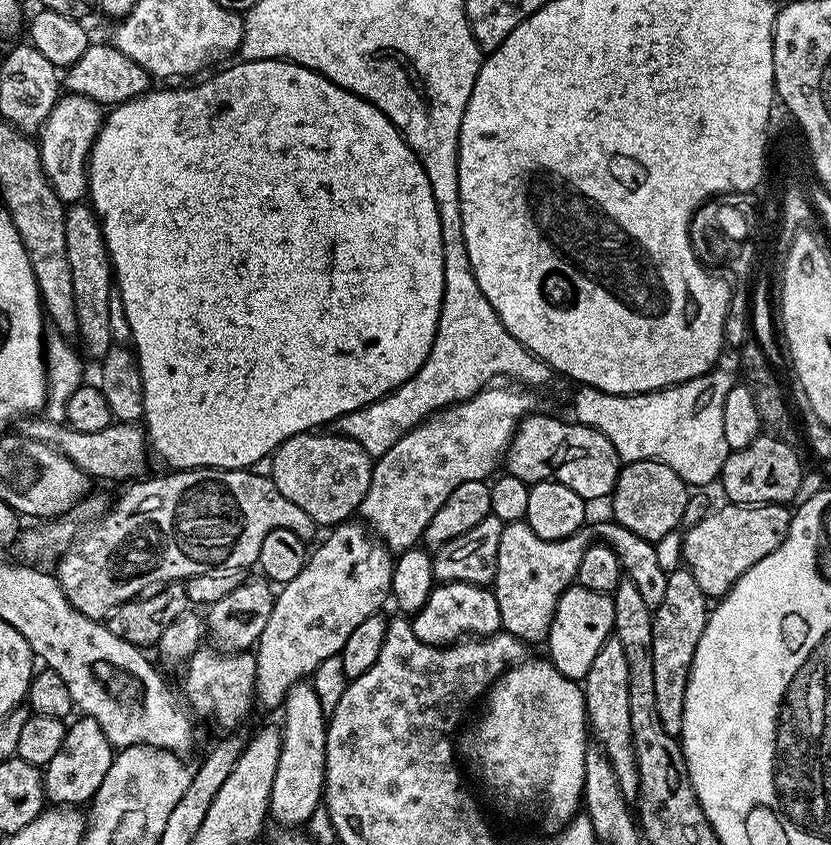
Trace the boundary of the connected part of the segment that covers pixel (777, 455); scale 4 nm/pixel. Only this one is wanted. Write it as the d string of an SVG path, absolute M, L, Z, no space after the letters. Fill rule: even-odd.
M761 434L750 446L729 451L726 462L720 471L719 487L724 487L724 492L729 501L734 504L783 504L795 501L798 486L802 482L806 468L800 465L800 456L797 449L787 444L784 439L771 434Z

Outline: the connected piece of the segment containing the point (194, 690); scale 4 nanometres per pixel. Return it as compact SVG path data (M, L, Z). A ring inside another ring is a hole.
M201 646L187 662L184 672L184 696L188 699L187 707L200 716L209 716L217 720L224 730L232 730L235 724L240 724L248 716L248 711L254 708L256 694L256 657L251 651L241 650L230 653L215 646Z

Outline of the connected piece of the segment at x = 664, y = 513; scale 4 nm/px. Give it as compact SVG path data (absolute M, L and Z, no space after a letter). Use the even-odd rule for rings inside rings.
M629 460L621 467L616 479L610 497L610 516L615 523L626 526L626 530L634 530L634 534L655 542L681 527L689 495L689 485L678 478L670 466L657 460Z

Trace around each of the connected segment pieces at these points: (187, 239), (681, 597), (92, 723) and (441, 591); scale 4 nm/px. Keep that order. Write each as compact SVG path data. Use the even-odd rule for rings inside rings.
M241 59L233 68L224 68L217 76L196 84L193 88L164 88L161 92L149 90L144 95L115 105L112 112L103 117L100 132L88 156L88 190L90 207L100 220L100 229L108 247L108 256L112 260L114 284L122 294L126 306L126 318L132 331L131 343L134 345L136 359L140 362L142 386L144 387L143 427L146 429L148 442L153 453L156 452L168 463L172 470L185 468L242 468L256 466L260 459L271 457L276 447L283 440L296 436L299 432L310 432L321 426L331 425L341 416L350 414L367 404L373 404L384 396L389 396L398 386L402 386L426 362L430 346L434 346L434 334L438 330L438 318L442 310L444 297L444 279L442 278L442 226L438 218L438 206L434 202L434 190L430 190L430 178L422 170L422 162L414 150L404 140L404 133L396 127L381 108L375 108L370 101L363 100L334 82L327 80L320 72L292 64L288 60L248 61Z
M683 566L676 567L669 571L662 606L653 611L652 633L654 634L654 699L658 705L658 718L662 718L666 734L679 737L682 730L682 706L686 706L686 682L690 666L694 662L694 650L698 650L698 638L702 638L702 630L708 621L710 600L704 595L702 586L694 582L694 574L690 574Z
M81 715L68 724L62 750L50 758L43 769L44 794L56 806L84 806L96 795L106 770L110 770L114 749L106 738L102 726L92 716ZM76 720L76 721L75 721Z
M466 582L437 583L422 610L410 620L414 634L427 644L445 645L461 638L483 638L501 631L498 598L491 587Z

